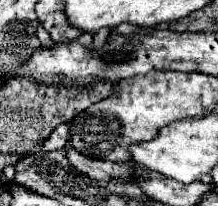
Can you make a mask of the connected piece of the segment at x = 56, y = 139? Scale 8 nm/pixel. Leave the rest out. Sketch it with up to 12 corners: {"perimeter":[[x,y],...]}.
{"perimeter":[[68,124],[52,130],[42,150],[64,148],[68,142]]}

